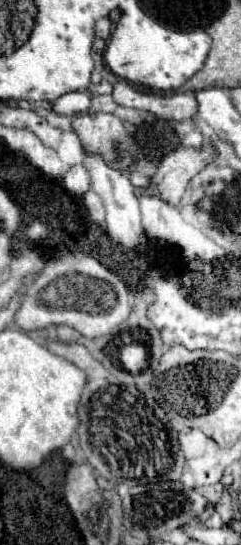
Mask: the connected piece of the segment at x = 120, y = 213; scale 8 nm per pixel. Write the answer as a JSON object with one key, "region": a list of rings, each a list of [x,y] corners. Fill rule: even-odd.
{"region":[[[85,156],[85,168],[89,170],[91,176],[91,188],[101,196],[105,210],[107,210],[107,234],[113,242],[121,244],[127,250],[139,250],[143,244],[143,226],[141,226],[141,214],[139,214],[139,202],[133,194],[133,186],[129,182],[129,178],[119,172],[109,168],[101,156]]]}

